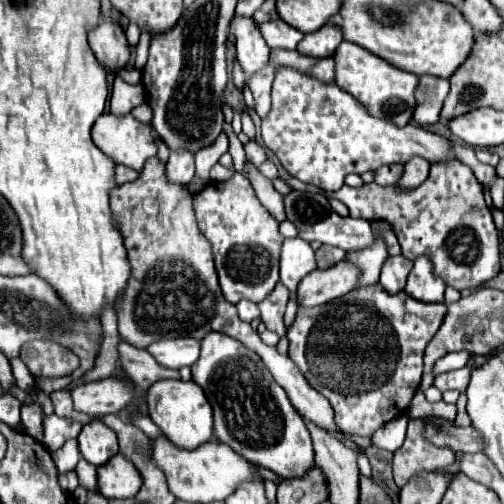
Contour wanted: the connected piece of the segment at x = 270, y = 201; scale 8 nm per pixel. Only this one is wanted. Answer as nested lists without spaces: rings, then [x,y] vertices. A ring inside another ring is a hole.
[[[246,163],[246,177],[248,181],[252,183],[260,203],[278,219],[278,221],[284,221],[286,219],[286,213],[284,213],[284,197],[274,189],[272,181],[268,177],[264,177],[256,165],[252,163]]]

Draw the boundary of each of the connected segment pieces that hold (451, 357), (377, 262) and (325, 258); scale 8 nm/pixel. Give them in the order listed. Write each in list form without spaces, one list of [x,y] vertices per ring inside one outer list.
[[[454,351],[454,353],[448,353],[448,355],[444,355],[440,361],[434,363],[434,375],[440,375],[440,373],[452,371],[452,369],[466,367],[468,359],[470,359],[470,353],[468,353],[468,351]]]
[[[376,237],[376,243],[364,251],[356,251],[356,253],[348,253],[348,261],[356,263],[362,271],[362,277],[360,277],[360,283],[358,287],[364,287],[364,285],[372,285],[378,281],[380,277],[380,269],[382,269],[382,263],[386,261],[388,257],[388,251],[386,251],[386,245],[380,237]]]
[[[322,245],[316,251],[316,261],[318,261],[318,269],[328,269],[332,265],[336,265],[338,261],[342,261],[346,257],[346,251],[332,247],[332,245]]]

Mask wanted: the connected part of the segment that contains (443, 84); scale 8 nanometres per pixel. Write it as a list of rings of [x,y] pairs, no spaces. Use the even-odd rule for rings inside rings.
[[[422,75],[416,87],[416,109],[414,109],[412,119],[418,125],[438,123],[448,89],[450,89],[448,79],[440,79],[434,75]]]

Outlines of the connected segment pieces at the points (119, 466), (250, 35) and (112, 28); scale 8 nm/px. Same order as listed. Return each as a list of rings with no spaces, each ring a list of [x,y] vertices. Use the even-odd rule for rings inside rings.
[[[114,455],[108,463],[98,467],[98,491],[104,497],[116,497],[116,499],[128,499],[140,491],[142,479],[136,467],[124,457]]]
[[[234,15],[230,21],[230,33],[236,37],[238,61],[246,71],[246,79],[268,63],[270,47],[266,45],[256,21],[252,17]]]
[[[102,17],[98,27],[90,31],[88,41],[98,63],[104,65],[104,71],[108,75],[116,75],[126,67],[130,59],[130,47],[124,37],[124,31],[116,21]]]

